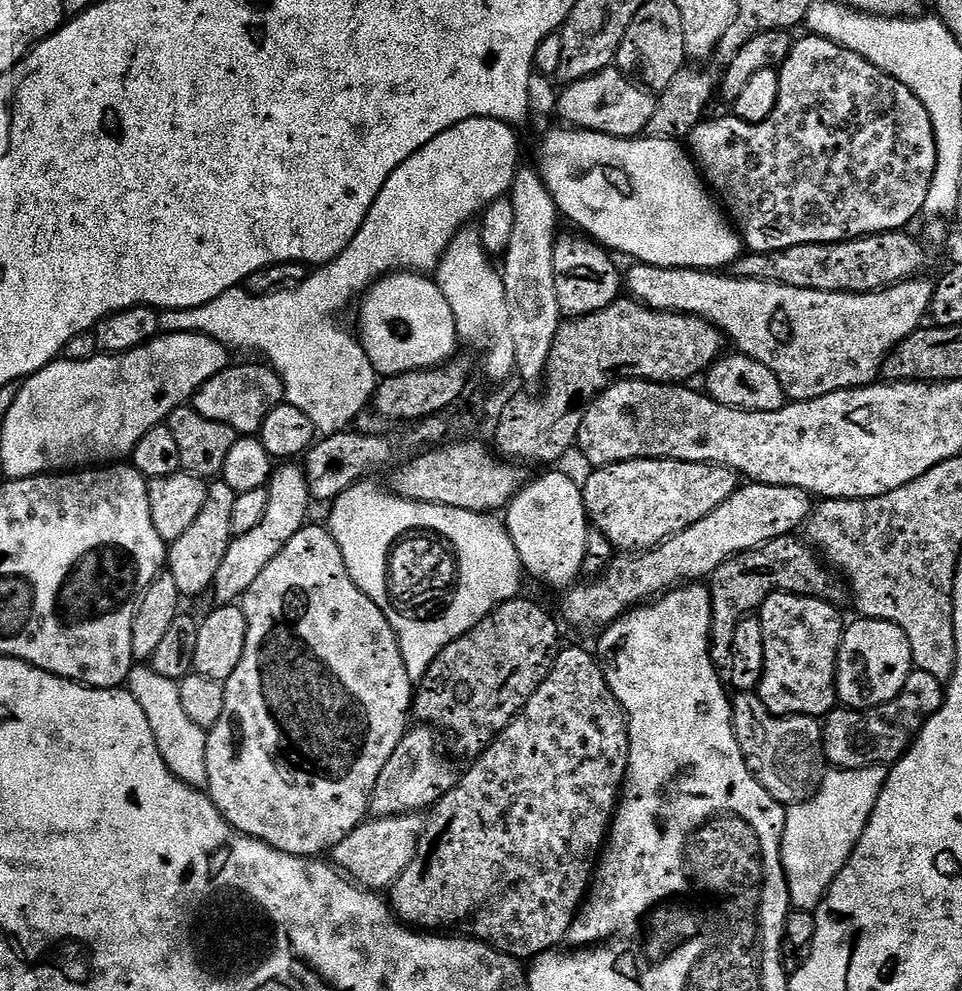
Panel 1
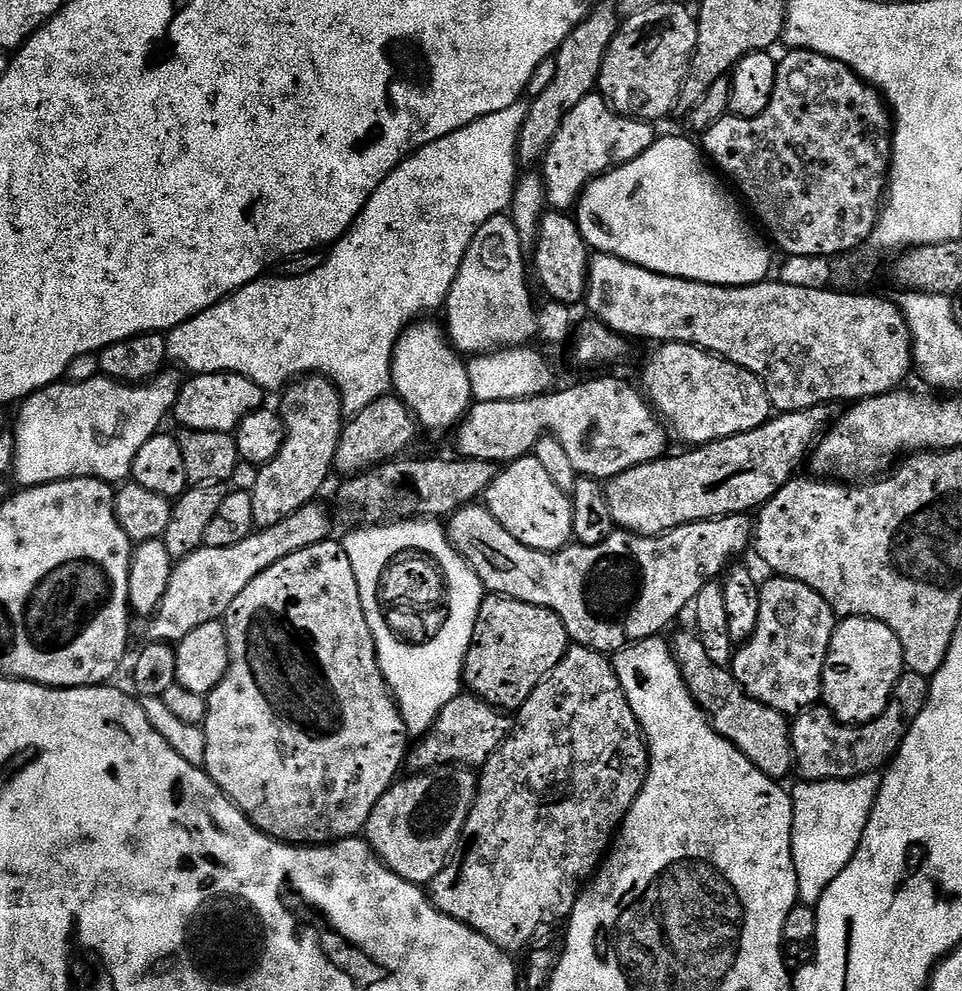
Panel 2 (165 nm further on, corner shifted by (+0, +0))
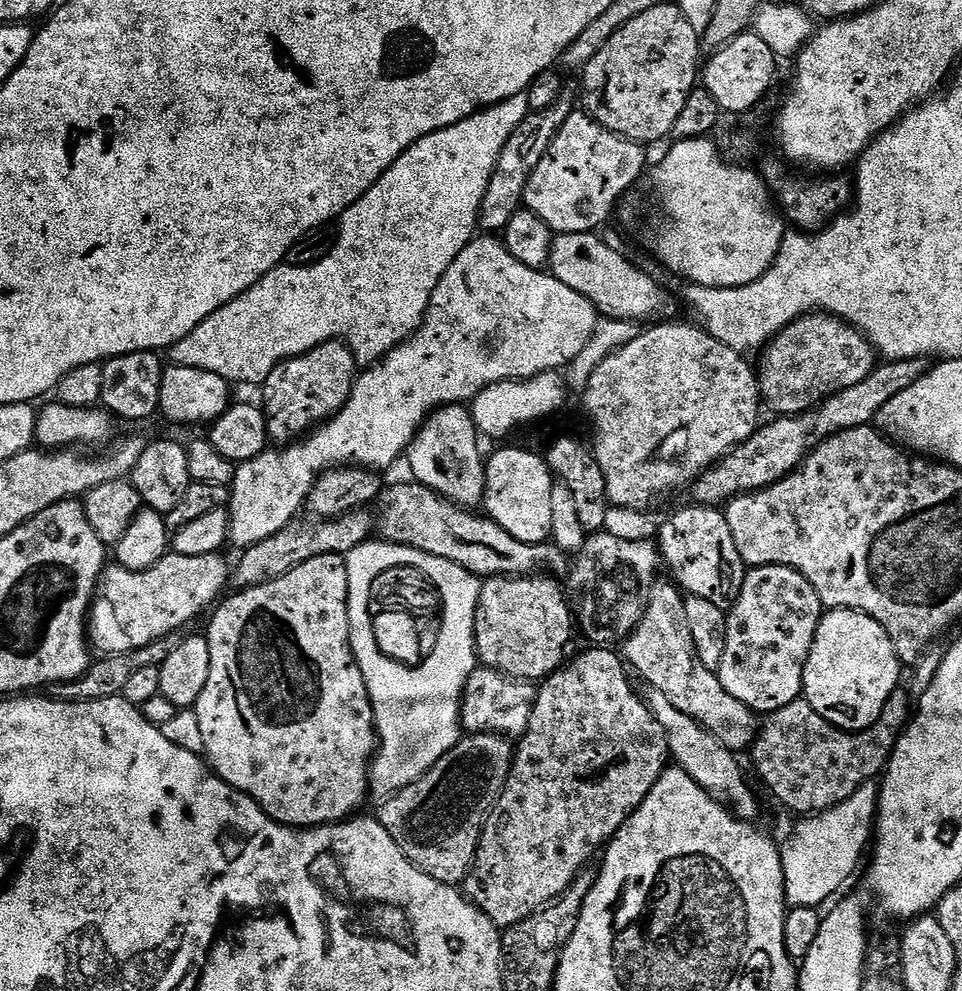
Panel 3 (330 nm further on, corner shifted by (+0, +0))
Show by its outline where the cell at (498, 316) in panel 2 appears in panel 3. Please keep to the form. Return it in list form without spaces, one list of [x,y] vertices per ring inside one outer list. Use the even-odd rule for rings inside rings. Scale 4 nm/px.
[[[492,234],[477,235],[466,246],[466,250],[462,250],[462,254],[458,254],[458,258],[454,258],[454,266],[450,266],[450,270],[446,270],[446,274],[442,274],[442,282],[438,282],[438,290],[434,290],[434,298],[430,302],[428,313],[424,316],[417,332],[403,340],[397,348],[387,352],[377,364],[365,367],[357,375],[356,381],[352,384],[352,393],[340,412],[336,413],[331,420],[326,420],[323,424],[313,428],[303,437],[302,442],[293,442],[276,450],[280,452],[265,450],[262,454],[258,454],[258,458],[248,460],[245,464],[237,467],[236,477],[233,478],[230,485],[230,503],[227,505],[230,517],[231,543],[233,545],[236,543],[237,549],[243,550],[250,547],[251,544],[262,542],[262,538],[270,538],[270,534],[278,534],[278,530],[282,530],[287,524],[293,523],[299,517],[296,515],[299,514],[300,508],[302,512],[305,507],[317,476],[322,475],[323,472],[329,472],[331,468],[355,466],[369,470],[381,470],[380,468],[390,467],[399,456],[401,459],[407,453],[408,445],[411,444],[416,433],[420,431],[424,421],[437,408],[445,408],[451,404],[467,405],[475,396],[482,394],[482,390],[486,390],[486,386],[494,386],[498,382],[529,380],[543,372],[555,372],[564,369],[580,353],[582,346],[586,346],[590,334],[594,334],[597,319],[596,307],[586,298],[582,298],[582,294],[578,294],[578,290],[570,290],[570,286],[558,282],[558,278],[554,278],[547,271],[522,266],[522,262],[518,262],[518,258],[514,258],[514,254],[510,254],[510,250],[504,245],[503,239]]]

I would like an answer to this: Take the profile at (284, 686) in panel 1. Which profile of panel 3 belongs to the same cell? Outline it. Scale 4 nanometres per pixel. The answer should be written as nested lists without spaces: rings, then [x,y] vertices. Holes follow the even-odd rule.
[[[334,554],[310,558],[310,562],[294,566],[290,574],[282,574],[282,578],[274,578],[274,582],[266,582],[253,588],[241,588],[231,594],[232,597],[229,595],[211,613],[212,621],[206,629],[210,646],[210,679],[207,680],[206,690],[202,690],[202,698],[198,698],[194,709],[202,726],[203,755],[207,763],[221,780],[231,788],[254,798],[254,802],[258,802],[258,806],[271,820],[276,820],[288,828],[322,828],[325,824],[338,824],[355,817],[359,813],[356,811],[363,806],[364,799],[369,799],[370,796],[370,761],[378,747],[378,737],[370,694],[366,690],[366,678],[362,678],[362,670],[350,646],[347,559]]]

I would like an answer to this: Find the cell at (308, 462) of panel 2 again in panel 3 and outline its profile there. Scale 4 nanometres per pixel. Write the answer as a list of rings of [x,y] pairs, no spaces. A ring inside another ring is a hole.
[[[342,340],[319,344],[306,354],[281,362],[262,385],[262,407],[269,441],[276,443],[277,440],[277,445],[287,446],[299,441],[324,421],[331,420],[347,402],[357,375],[358,365],[354,354]]]

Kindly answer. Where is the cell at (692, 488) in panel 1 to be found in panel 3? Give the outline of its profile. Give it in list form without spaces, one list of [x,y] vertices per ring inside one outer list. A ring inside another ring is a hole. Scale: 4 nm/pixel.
[[[925,357],[909,360],[890,360],[877,363],[862,382],[854,386],[846,386],[846,390],[838,390],[827,397],[810,412],[801,412],[799,416],[781,416],[772,418],[768,425],[757,427],[756,433],[744,440],[732,451],[725,454],[707,470],[692,481],[690,493],[697,505],[724,506],[735,496],[746,492],[761,492],[772,484],[777,484],[782,478],[796,471],[804,462],[809,451],[821,444],[827,436],[838,434],[842,430],[867,428],[875,421],[876,416],[902,390],[910,390],[918,378],[927,374],[930,367]]]

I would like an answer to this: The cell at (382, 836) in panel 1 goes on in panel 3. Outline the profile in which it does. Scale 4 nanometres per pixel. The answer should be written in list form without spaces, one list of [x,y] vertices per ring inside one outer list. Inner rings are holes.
[[[465,735],[443,758],[436,763],[418,782],[406,786],[401,792],[393,792],[383,801],[378,813],[380,825],[394,838],[398,850],[416,868],[421,868],[430,878],[443,884],[463,885],[473,862],[482,838],[482,830],[504,792],[510,778],[514,744],[503,736]]]

